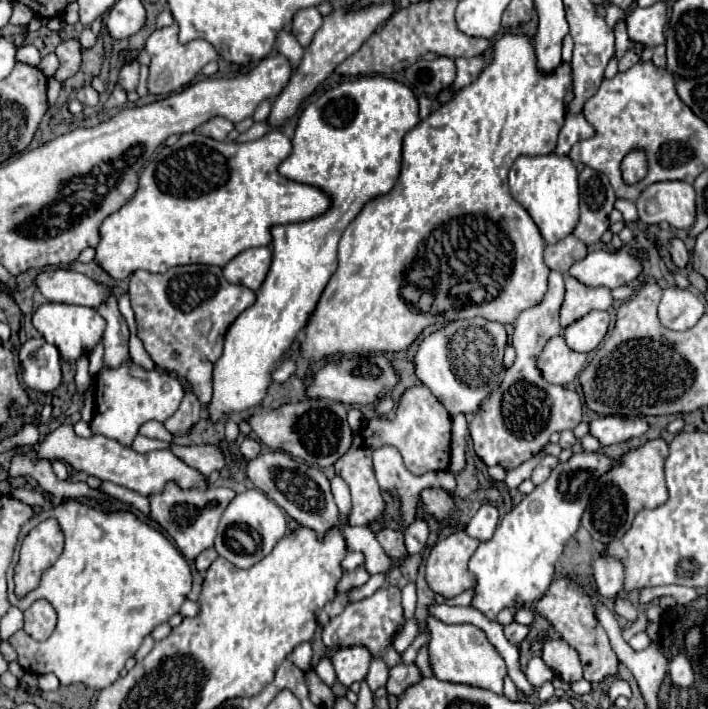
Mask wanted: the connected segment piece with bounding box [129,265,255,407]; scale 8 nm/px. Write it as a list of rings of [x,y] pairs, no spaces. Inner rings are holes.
[[[215,265],[171,267],[163,275],[137,271],[129,283],[131,307],[135,311],[137,335],[153,363],[187,381],[203,407],[213,395],[213,365],[221,357],[227,327],[255,303],[255,293],[243,285],[233,285]]]

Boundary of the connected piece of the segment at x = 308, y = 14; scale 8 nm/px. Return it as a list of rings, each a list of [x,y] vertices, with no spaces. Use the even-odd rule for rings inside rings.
[[[315,7],[301,9],[301,11],[295,15],[293,23],[291,23],[291,33],[295,35],[295,39],[297,39],[303,47],[307,47],[307,45],[313,41],[313,35],[315,35],[315,31],[321,27],[321,23],[323,23],[323,17],[321,17],[321,13],[319,13]]]

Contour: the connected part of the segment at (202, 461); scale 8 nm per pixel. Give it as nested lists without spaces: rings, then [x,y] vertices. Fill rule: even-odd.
[[[171,445],[171,451],[205,477],[209,477],[213,471],[221,471],[225,467],[223,449],[219,445],[199,445],[199,447]]]

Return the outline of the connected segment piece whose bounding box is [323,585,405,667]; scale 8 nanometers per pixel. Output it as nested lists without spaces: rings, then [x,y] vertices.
[[[385,585],[383,589],[377,589],[371,597],[349,603],[341,615],[329,619],[329,623],[323,625],[323,643],[331,649],[333,641],[351,641],[349,645],[363,645],[373,657],[381,657],[387,667],[395,667],[401,663],[401,653],[395,651],[393,641],[401,633],[403,621],[405,617],[401,609],[401,591],[393,585]]]

